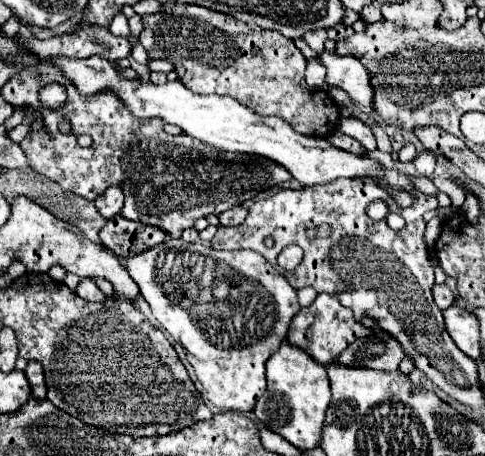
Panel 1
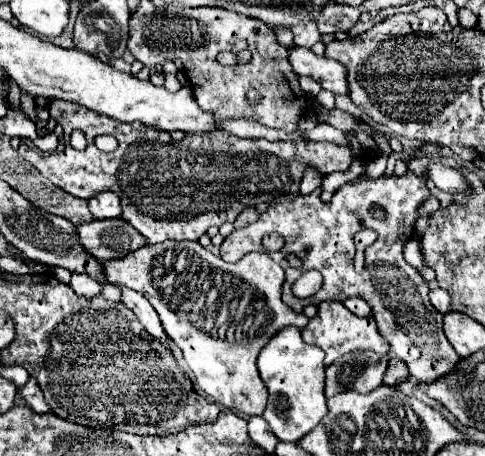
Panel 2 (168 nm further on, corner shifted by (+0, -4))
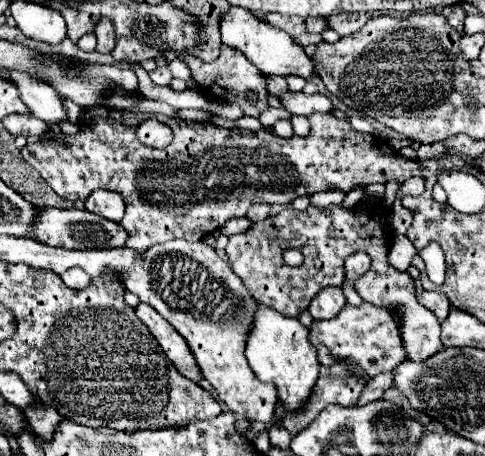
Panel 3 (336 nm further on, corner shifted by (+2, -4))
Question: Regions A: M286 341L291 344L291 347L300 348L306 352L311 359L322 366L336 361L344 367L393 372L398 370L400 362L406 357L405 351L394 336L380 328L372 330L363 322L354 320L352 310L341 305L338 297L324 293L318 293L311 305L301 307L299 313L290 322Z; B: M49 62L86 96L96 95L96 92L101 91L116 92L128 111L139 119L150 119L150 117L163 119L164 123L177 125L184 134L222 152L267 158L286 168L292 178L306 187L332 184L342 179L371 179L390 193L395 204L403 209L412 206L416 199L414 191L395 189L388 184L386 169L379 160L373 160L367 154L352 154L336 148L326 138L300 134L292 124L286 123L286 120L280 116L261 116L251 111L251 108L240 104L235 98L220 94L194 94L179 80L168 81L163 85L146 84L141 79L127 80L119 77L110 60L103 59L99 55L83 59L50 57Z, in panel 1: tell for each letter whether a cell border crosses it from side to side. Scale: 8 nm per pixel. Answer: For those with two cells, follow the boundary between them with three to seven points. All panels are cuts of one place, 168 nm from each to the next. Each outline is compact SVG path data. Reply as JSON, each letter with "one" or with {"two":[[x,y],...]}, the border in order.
{"A":{"two":[[373,330],[368,335],[355,339],[336,358],[336,361]]},"B":"one"}

